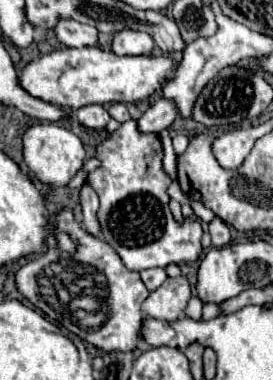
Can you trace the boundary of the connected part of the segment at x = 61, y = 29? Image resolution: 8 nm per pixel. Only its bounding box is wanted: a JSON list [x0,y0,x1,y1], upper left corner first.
[52,18,98,48]

